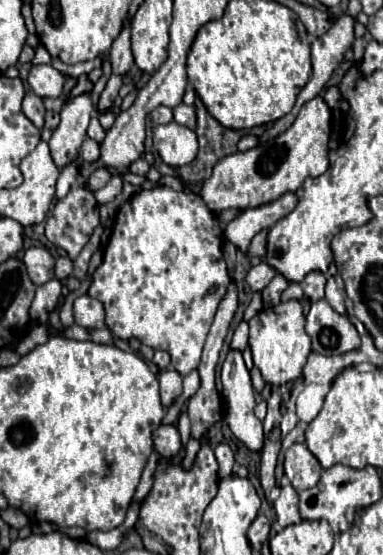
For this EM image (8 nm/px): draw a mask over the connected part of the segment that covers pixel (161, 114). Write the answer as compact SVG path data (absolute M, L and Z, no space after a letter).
M159 106L151 112L151 122L153 124L169 124L173 120L173 112L167 106Z

